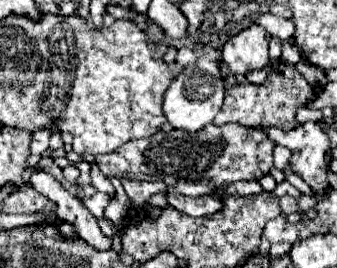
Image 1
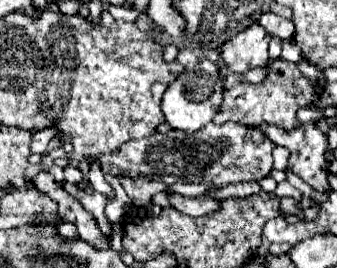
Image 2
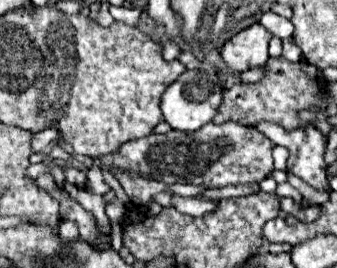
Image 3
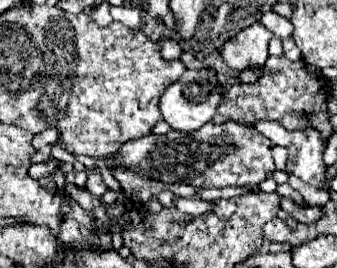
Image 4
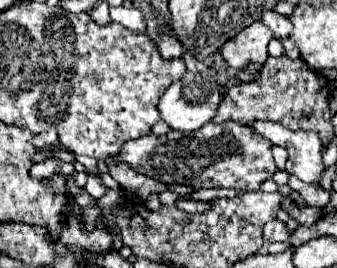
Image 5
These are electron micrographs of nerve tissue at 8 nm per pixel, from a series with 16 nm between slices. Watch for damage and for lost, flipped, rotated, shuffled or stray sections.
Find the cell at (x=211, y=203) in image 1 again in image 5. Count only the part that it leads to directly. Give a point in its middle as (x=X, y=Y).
(x=190, y=206)

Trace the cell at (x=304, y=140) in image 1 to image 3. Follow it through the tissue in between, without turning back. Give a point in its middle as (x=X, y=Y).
(x=307, y=146)

